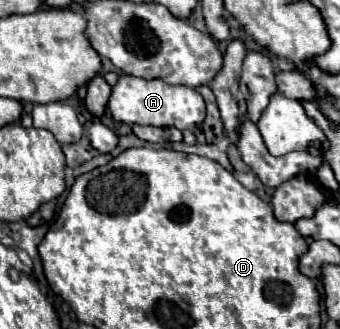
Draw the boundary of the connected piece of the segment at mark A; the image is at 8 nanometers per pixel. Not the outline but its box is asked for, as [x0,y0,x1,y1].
[108,75,206,129]

